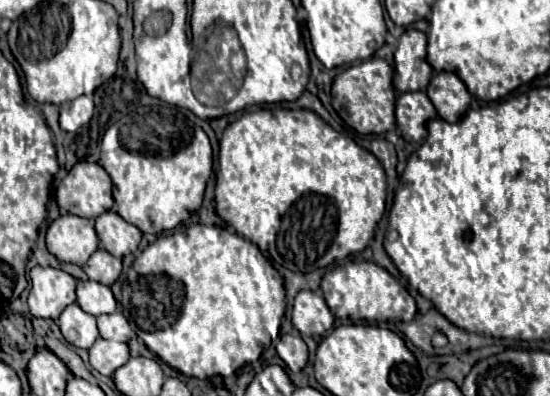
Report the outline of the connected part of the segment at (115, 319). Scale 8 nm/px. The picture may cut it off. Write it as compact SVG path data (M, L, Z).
M111 313L111 315L99 315L97 317L97 327L103 339L111 339L111 341L121 341L121 343L129 343L129 339L133 337L133 331L127 323L127 319L121 313Z

